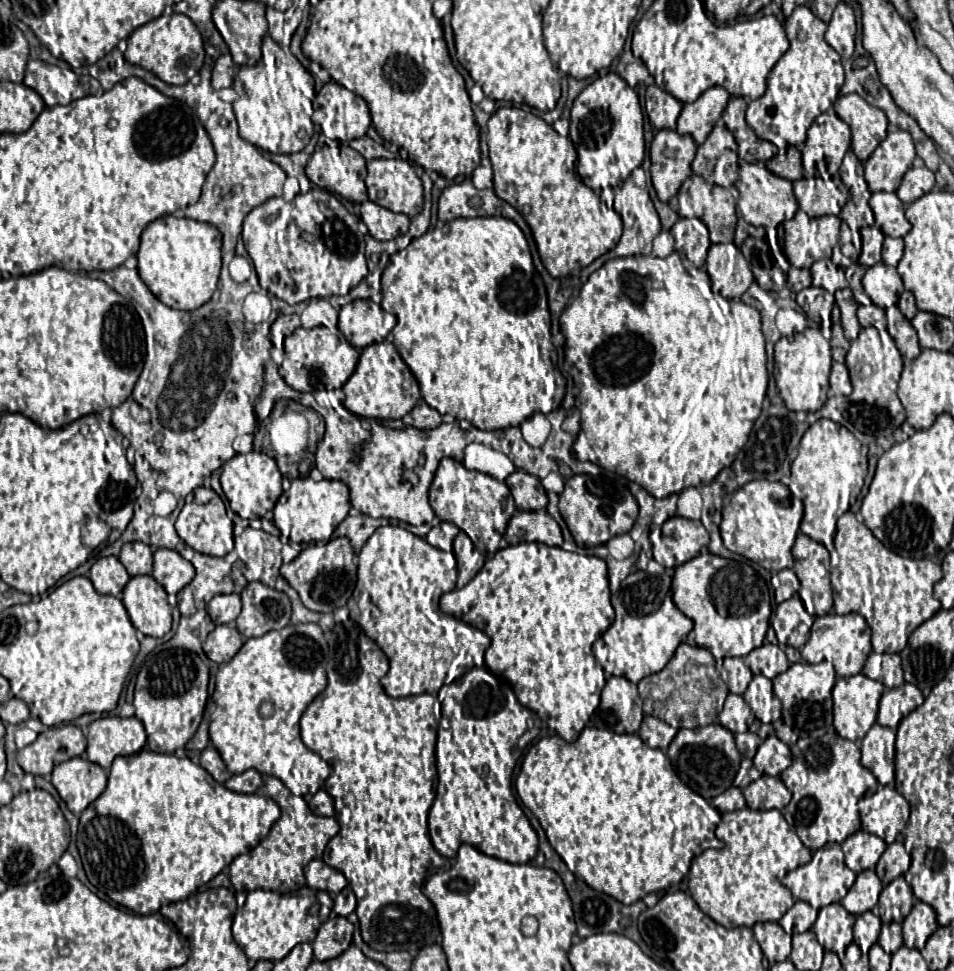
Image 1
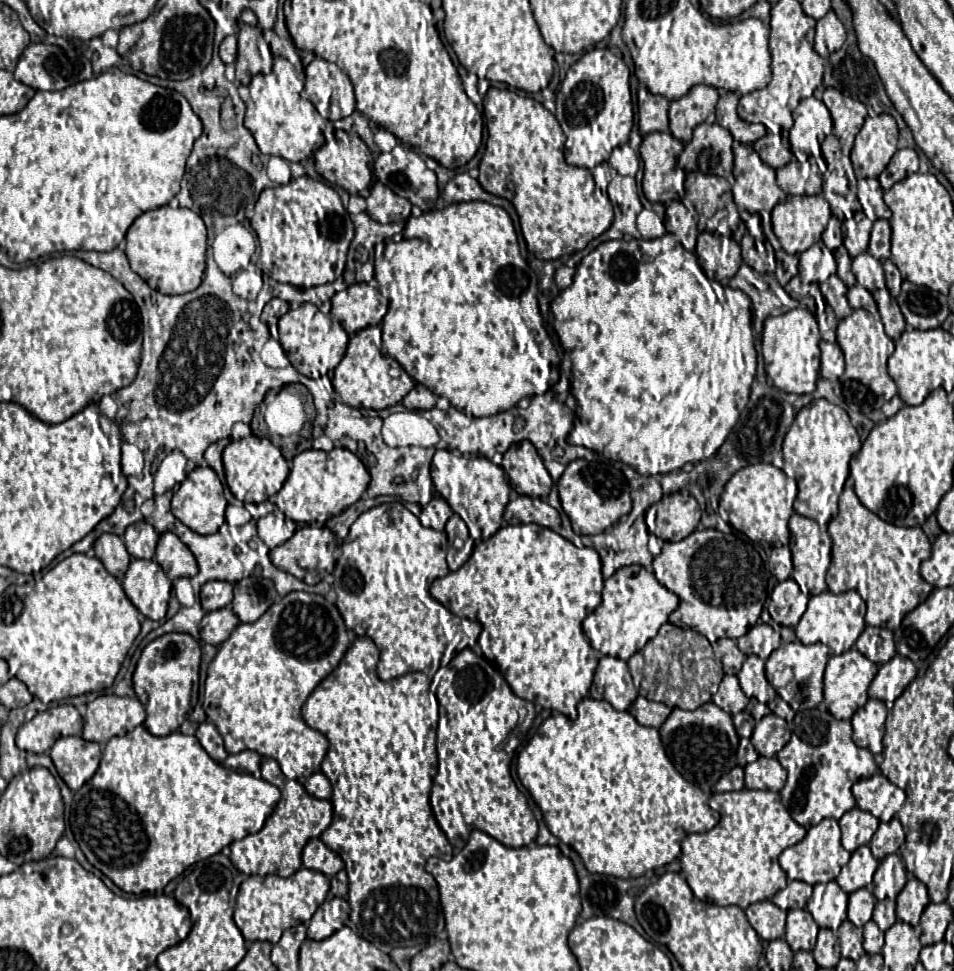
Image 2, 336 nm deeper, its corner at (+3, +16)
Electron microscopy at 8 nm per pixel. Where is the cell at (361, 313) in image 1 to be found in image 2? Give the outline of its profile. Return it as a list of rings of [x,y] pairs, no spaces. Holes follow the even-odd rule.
[[[352,284],[331,299],[334,314],[348,334],[376,326],[388,311],[389,302],[370,284]]]

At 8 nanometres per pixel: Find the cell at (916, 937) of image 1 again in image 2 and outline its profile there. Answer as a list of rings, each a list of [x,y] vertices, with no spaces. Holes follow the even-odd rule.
[[[910,876],[910,880],[906,882],[906,886],[902,888],[902,892],[898,894],[898,900],[896,900],[896,914],[900,920],[904,920],[906,924],[912,924],[916,926],[924,908],[930,904],[930,898],[928,898],[928,892],[926,892],[926,886]]]

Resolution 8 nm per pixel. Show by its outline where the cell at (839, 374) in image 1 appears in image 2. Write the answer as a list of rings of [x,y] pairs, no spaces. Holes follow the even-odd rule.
[[[822,342],[820,344],[822,350],[822,368],[820,368],[820,376],[834,382],[842,376],[844,372],[844,356],[838,344],[830,344],[830,342]]]

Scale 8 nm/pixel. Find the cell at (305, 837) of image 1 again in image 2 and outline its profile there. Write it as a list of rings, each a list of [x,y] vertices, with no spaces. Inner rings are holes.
[[[266,758],[262,762],[262,778],[274,784],[276,788],[280,788],[282,798],[276,804],[274,812],[264,822],[264,828],[260,832],[230,844],[230,850],[232,850],[230,860],[240,872],[248,876],[250,874],[260,874],[260,876],[278,874],[286,878],[286,876],[292,876],[302,866],[302,848],[306,846],[310,838],[320,836],[330,826],[334,810],[332,810],[330,800],[314,798],[296,780],[286,780],[286,776],[282,776],[282,770],[274,758]]]

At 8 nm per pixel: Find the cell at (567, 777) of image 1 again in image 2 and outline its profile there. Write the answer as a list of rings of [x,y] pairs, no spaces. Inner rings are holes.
[[[584,698],[580,704],[578,704],[578,718],[574,722],[570,722],[566,716],[562,714],[554,714],[550,716],[548,720],[544,720],[544,724],[540,726],[538,734],[534,734],[534,738],[522,748],[522,752],[518,754],[518,762],[516,762],[516,772],[518,772],[518,778],[522,782],[522,786],[532,794],[532,798],[536,800],[536,804],[540,806],[542,814],[544,814],[544,820],[548,824],[548,830],[560,838],[564,844],[572,846],[588,872],[598,872],[598,874],[608,874],[608,876],[618,876],[618,878],[638,878],[642,876],[646,870],[654,870],[654,868],[660,868],[660,866],[666,866],[670,864],[674,858],[678,858],[680,854],[680,842],[684,840],[686,834],[690,832],[706,832],[708,830],[708,824],[712,822],[712,810],[708,806],[708,796],[700,790],[700,788],[694,788],[694,784],[686,782],[678,772],[676,768],[672,766],[672,762],[668,760],[664,748],[662,748],[662,740],[660,740],[660,734],[656,728],[646,728],[646,726],[640,726],[632,714],[628,712],[618,712],[614,710],[610,704],[606,704],[606,700],[592,700],[592,698]]]

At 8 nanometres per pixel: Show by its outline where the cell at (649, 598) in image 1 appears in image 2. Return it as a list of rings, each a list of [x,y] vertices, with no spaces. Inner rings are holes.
[[[624,566],[614,576],[604,580],[602,604],[583,621],[584,634],[594,648],[603,655],[628,660],[640,652],[648,640],[652,640],[660,626],[668,622],[668,616],[678,608],[678,596],[664,588],[652,572],[644,566]]]

